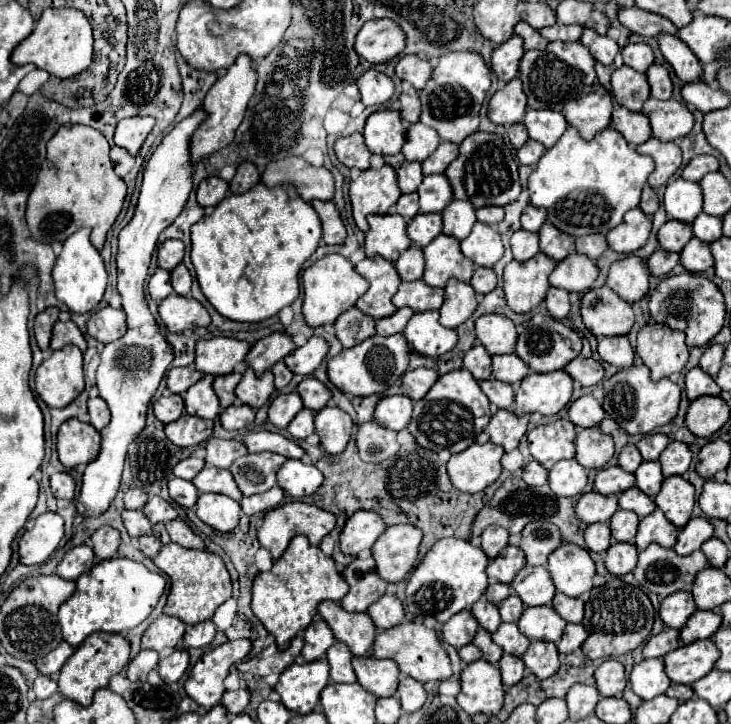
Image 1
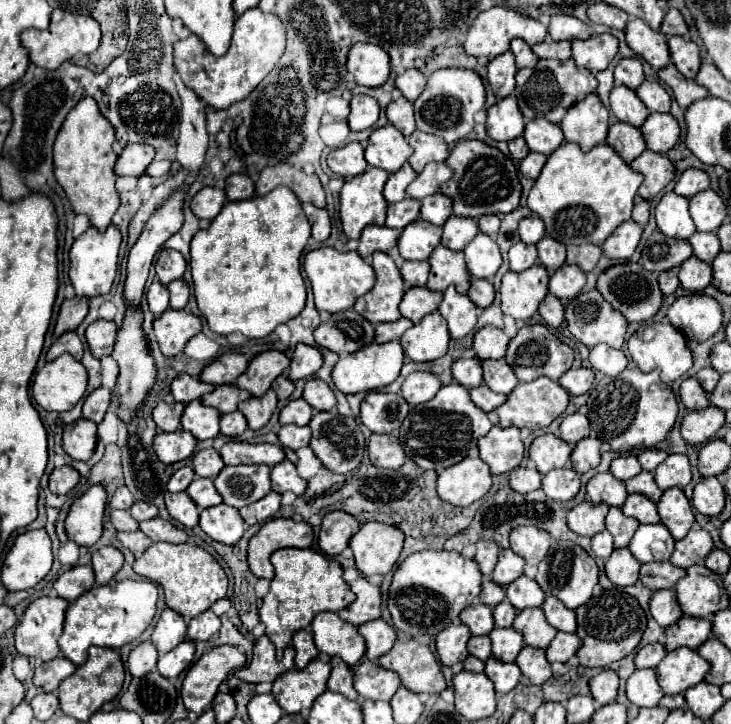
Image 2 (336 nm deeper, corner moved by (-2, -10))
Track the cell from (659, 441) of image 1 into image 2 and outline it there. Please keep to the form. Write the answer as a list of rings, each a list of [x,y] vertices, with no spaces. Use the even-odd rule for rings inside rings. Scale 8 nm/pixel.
[[[644,449],[638,455],[638,461],[640,461],[640,465],[642,465],[644,471],[654,471],[666,457],[668,457],[666,451],[660,451],[660,449]]]

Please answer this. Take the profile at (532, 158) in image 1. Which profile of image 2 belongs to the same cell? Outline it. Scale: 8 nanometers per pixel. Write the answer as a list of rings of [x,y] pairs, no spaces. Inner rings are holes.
[[[528,153],[528,155],[520,161],[520,171],[522,171],[524,177],[536,179],[536,177],[540,175],[544,163],[546,163],[546,157],[544,157],[544,155],[540,155],[540,153]]]

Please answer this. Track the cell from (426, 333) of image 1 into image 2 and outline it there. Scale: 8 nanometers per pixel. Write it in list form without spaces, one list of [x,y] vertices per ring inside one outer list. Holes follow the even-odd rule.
[[[434,311],[414,327],[410,327],[402,337],[400,345],[404,355],[412,361],[434,361],[446,355],[450,343],[450,333],[444,317]]]

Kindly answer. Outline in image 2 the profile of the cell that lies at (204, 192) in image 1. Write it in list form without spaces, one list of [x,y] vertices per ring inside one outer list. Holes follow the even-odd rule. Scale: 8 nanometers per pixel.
[[[204,187],[202,191],[198,191],[192,201],[190,201],[190,209],[194,211],[196,217],[200,219],[208,219],[212,221],[220,209],[224,207],[226,203],[226,193],[222,189],[216,189],[216,187]]]

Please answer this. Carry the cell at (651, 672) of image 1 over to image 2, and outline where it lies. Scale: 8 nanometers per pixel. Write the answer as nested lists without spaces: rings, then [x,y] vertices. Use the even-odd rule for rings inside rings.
[[[636,669],[626,683],[626,695],[636,707],[654,707],[664,697],[654,669]]]

